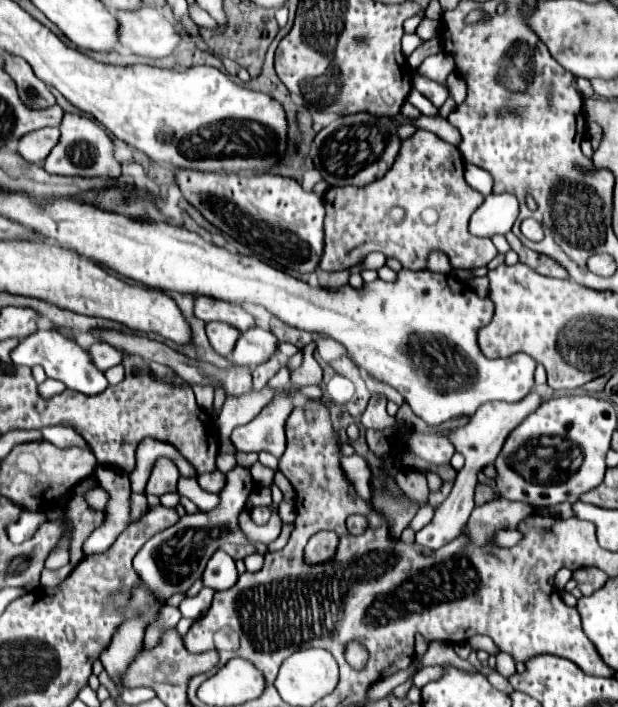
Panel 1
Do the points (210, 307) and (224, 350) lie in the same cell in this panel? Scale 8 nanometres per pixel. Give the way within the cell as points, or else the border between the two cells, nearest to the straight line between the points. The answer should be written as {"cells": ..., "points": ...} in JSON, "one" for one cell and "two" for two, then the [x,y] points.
{"cells":"two","points":[[206,323],[212,321],[227,322],[227,324],[233,325],[235,328],[237,328],[237,330],[240,330],[240,333]]}

